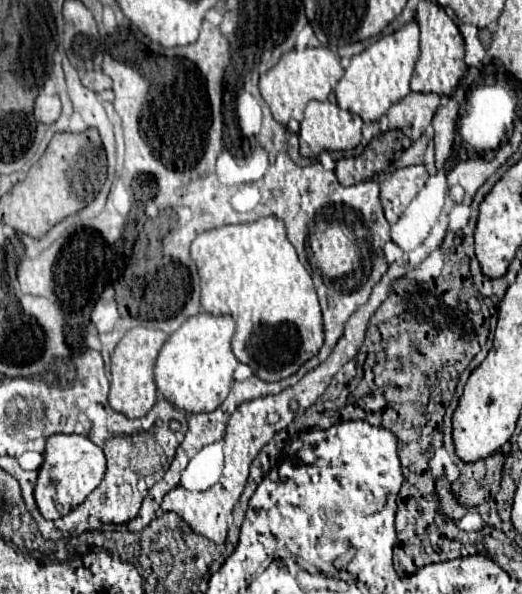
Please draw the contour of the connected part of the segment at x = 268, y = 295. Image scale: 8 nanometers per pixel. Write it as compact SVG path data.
M260 218L252 224L238 224L238 226L222 226L222 228L216 228L216 230L210 230L210 232L204 232L200 234L194 242L192 242L192 260L196 262L198 266L198 274L200 274L200 282L202 282L202 308L204 312L208 314L230 314L236 322L236 334L232 338L232 352L234 356L242 362L242 364L248 364L252 368L254 374L258 374L258 378L262 378L264 382L278 382L278 380L284 380L292 374L298 372L298 368L308 362L310 358L314 358L318 354L318 350L322 348L324 344L324 332L322 332L322 314L320 314L320 304L318 304L318 296L316 296L316 290L314 290L314 284L312 284L312 278L308 274L308 270L300 264L298 256L296 256L296 250L294 246L288 242L286 238L286 230L284 230L284 224L278 220L278 218Z

